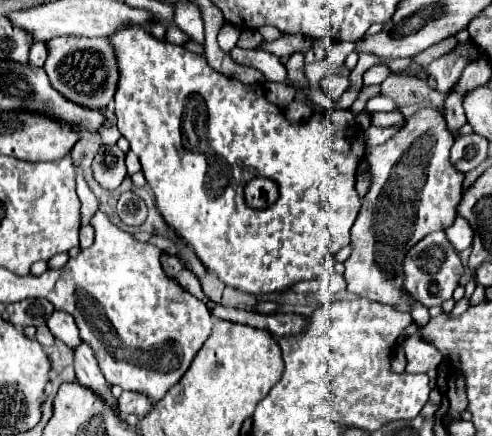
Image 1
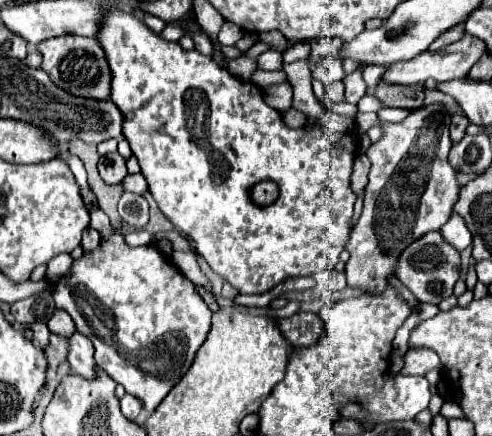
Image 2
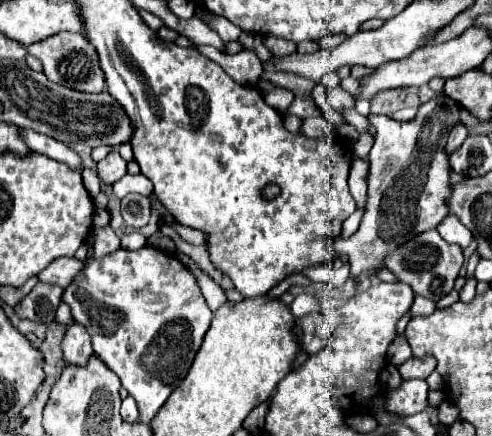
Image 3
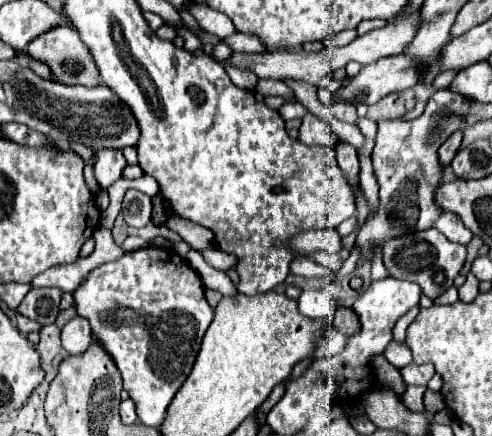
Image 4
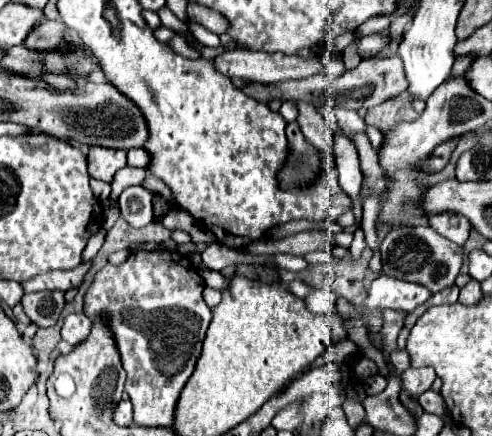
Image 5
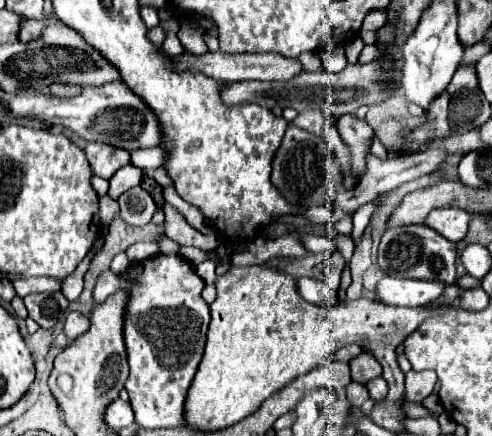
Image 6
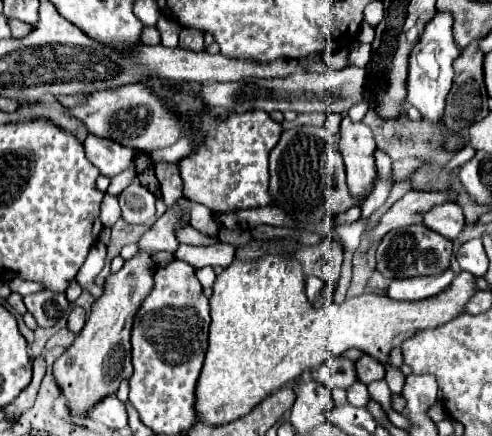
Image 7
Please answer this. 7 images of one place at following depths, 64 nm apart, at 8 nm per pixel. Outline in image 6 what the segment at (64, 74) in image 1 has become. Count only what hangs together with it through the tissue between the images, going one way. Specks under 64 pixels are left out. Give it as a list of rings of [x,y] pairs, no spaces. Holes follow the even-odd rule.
[[[22,20],[20,22],[20,30],[18,30],[18,40],[32,40],[36,36],[40,36],[44,28],[44,20]]]

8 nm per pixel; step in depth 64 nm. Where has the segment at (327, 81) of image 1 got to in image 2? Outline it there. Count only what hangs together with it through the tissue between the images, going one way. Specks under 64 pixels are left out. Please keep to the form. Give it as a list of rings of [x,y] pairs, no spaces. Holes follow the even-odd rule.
[[[334,82],[334,84],[326,86],[326,94],[328,94],[330,102],[334,102],[334,104],[344,102],[344,84],[342,82]]]

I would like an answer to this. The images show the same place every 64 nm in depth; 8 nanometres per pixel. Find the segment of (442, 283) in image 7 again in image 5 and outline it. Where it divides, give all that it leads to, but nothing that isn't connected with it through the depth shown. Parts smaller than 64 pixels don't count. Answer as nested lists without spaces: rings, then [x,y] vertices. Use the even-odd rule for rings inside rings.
[[[380,276],[372,282],[368,290],[368,298],[362,304],[368,312],[368,324],[370,324],[370,338],[380,340],[380,310],[384,308],[394,308],[394,310],[406,310],[412,312],[416,306],[424,304],[432,292],[424,288],[422,284],[406,282],[406,280],[396,280],[392,276]]]

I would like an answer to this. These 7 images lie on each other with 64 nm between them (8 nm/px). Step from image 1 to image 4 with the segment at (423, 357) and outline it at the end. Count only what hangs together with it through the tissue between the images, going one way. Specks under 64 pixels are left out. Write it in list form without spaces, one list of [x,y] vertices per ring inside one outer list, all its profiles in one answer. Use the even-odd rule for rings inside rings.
[[[408,364],[406,368],[400,370],[406,386],[426,386],[430,382],[430,378],[434,376],[434,368],[432,364],[424,364],[424,366],[418,366],[418,364]]]

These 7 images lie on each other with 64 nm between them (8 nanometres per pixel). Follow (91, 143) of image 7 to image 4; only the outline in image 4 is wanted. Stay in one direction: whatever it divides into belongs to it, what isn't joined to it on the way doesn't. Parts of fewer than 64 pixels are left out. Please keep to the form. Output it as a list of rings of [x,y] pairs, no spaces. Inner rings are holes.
[[[102,148],[96,152],[94,176],[102,191],[107,191],[110,184],[114,184],[120,178],[120,172],[126,165],[126,158],[124,158],[122,150]]]

